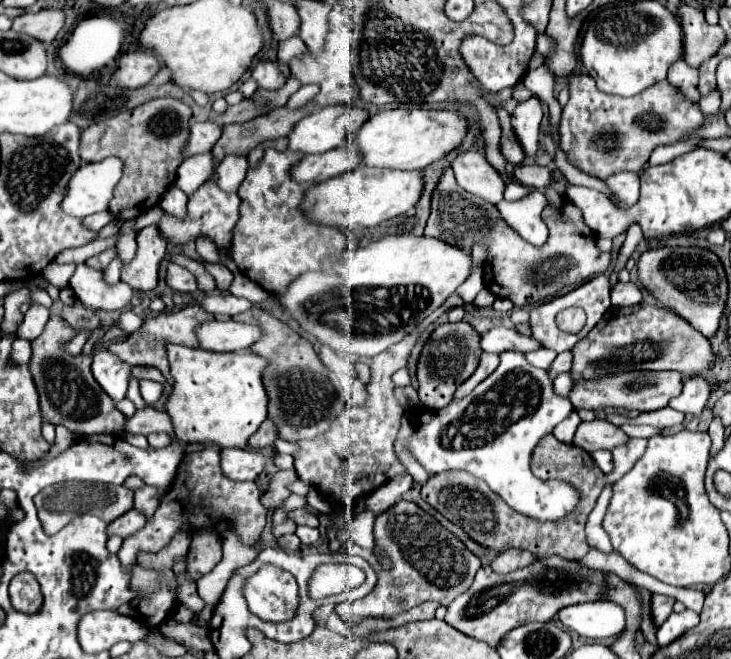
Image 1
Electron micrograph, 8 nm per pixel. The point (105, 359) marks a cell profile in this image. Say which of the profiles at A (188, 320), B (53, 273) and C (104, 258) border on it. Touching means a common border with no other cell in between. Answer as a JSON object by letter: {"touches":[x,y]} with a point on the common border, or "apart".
{"A":{"touches":[117,356]},"B":"apart","C":"apart"}

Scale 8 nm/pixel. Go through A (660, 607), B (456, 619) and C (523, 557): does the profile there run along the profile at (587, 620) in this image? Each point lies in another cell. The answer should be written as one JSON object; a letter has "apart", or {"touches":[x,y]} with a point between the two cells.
{"A":"apart","B":{"touches":[575,604]},"C":"apart"}

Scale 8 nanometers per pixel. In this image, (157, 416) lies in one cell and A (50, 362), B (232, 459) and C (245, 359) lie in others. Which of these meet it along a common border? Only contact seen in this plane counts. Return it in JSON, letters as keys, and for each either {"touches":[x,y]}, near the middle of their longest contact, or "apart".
{"A":{"touches":[125,426]},"B":"apart","C":{"touches":[170,420]}}

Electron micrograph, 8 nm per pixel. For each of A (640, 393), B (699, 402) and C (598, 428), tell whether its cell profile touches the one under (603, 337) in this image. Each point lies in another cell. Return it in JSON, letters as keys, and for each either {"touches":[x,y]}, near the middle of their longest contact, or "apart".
{"A":{"touches":[630,371]},"B":{"touches":[692,375]},"C":"apart"}

